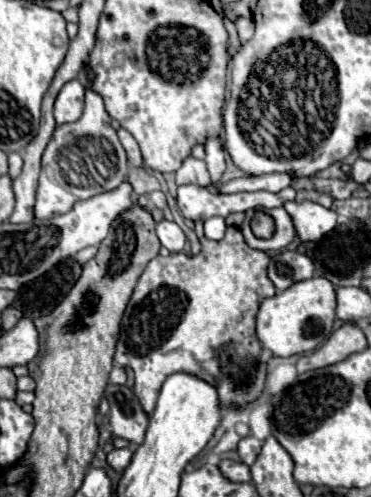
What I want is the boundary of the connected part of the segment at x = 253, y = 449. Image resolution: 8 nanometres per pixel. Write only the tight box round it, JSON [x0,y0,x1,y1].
[237,436,263,466]

